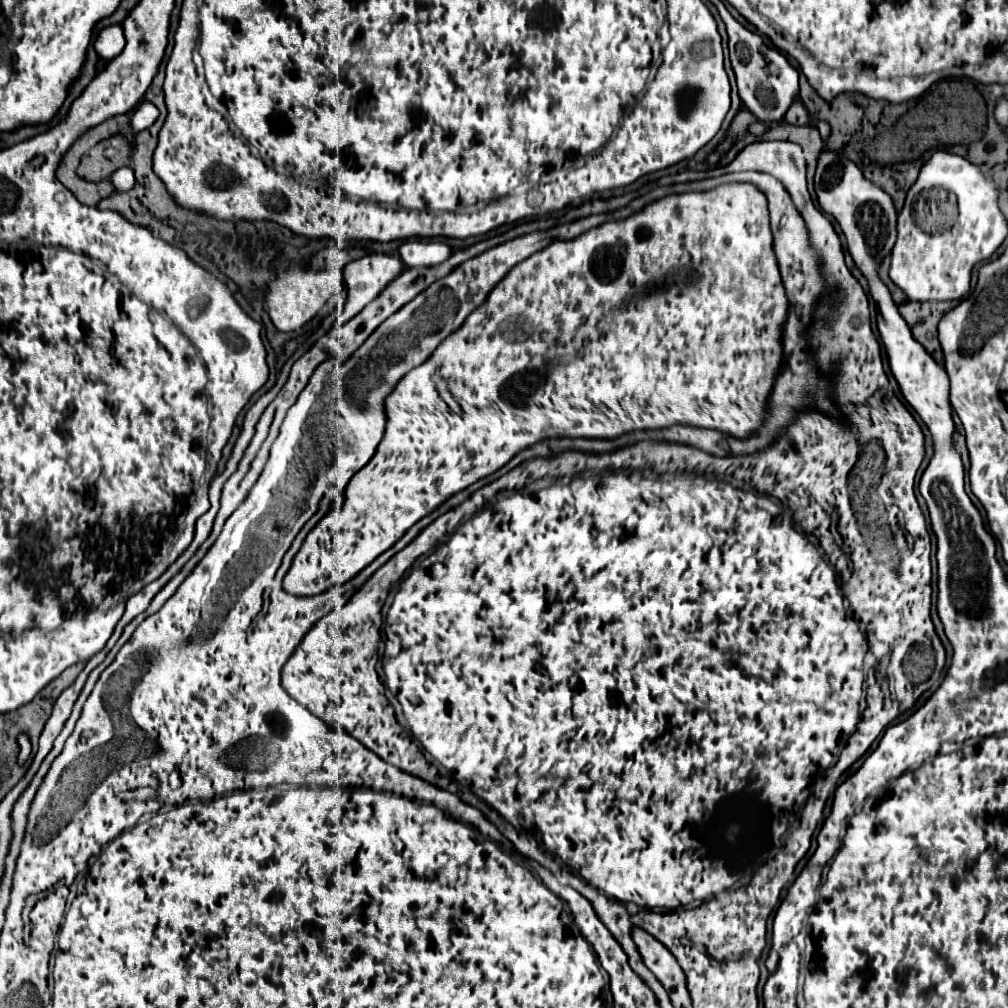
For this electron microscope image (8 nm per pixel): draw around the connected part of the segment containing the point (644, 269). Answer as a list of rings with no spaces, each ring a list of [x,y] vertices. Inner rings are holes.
[[[731,182],[731,184],[721,184],[721,186],[715,186],[711,190],[705,190],[705,192],[683,192],[683,194],[671,194],[671,196],[663,196],[651,204],[647,204],[643,210],[639,210],[637,214],[631,214],[629,218],[625,218],[623,222],[605,222],[601,226],[597,226],[597,230],[589,230],[585,234],[581,234],[581,238],[573,238],[573,242],[555,242],[555,244],[549,244],[545,250],[533,254],[533,258],[527,258],[525,262],[521,262],[521,266],[515,266],[491,292],[489,292],[489,298],[485,300],[485,306],[479,306],[473,314],[469,314],[469,318],[465,320],[465,324],[461,328],[455,330],[455,334],[449,334],[449,338],[445,338],[437,348],[435,352],[427,358],[425,364],[417,366],[415,370],[411,370],[409,374],[405,374],[405,378],[401,378],[401,382],[397,382],[397,386],[393,388],[393,392],[387,396],[387,402],[385,402],[385,412],[387,412],[387,430],[385,430],[385,436],[381,440],[381,444],[377,446],[377,452],[375,456],[365,464],[365,470],[359,470],[347,490],[345,490],[345,504],[341,508],[341,512],[333,512],[333,514],[327,514],[317,526],[315,530],[311,530],[311,534],[307,536],[307,540],[303,542],[303,550],[299,554],[303,554],[303,562],[311,562],[315,566],[311,568],[305,568],[305,570],[297,570],[295,568],[295,562],[297,562],[297,556],[293,558],[291,562],[291,568],[287,572],[287,576],[283,578],[283,590],[287,594],[293,594],[293,596],[315,596],[315,594],[321,594],[325,590],[329,590],[331,586],[337,586],[337,584],[345,584],[349,582],[353,576],[357,576],[365,566],[369,566],[379,554],[383,554],[385,550],[389,550],[415,522],[419,522],[423,516],[431,514],[439,504],[443,504],[449,496],[465,490],[467,486],[471,486],[473,482],[497,472],[501,466],[505,466],[515,454],[519,454],[521,450],[533,446],[535,442],[541,442],[541,440],[549,440],[549,438],[603,438],[603,440],[613,440],[613,434],[617,434],[617,438],[621,436],[621,430],[629,430],[629,432],[635,432],[635,430],[657,430],[657,426],[675,426],[675,424],[681,424],[681,426],[693,426],[693,428],[709,428],[709,430],[719,430],[723,434],[729,434],[733,438],[749,438],[751,434],[755,434],[755,430],[759,426],[763,426],[765,418],[767,418],[767,400],[771,396],[771,390],[773,390],[773,384],[779,376],[779,368],[781,368],[781,360],[783,360],[783,342],[781,342],[781,332],[783,332],[783,326],[787,322],[787,308],[789,304],[785,302],[785,290],[783,290],[783,282],[781,282],[781,272],[779,272],[779,266],[777,266],[777,260],[775,260],[775,254],[773,254],[773,234],[771,234],[771,226],[769,226],[769,210],[767,210],[767,198],[765,194],[761,194],[761,190],[757,190],[757,186],[753,184],[747,184],[747,182]],[[639,246],[649,246],[653,248],[653,252],[645,252],[645,250],[637,250]]]

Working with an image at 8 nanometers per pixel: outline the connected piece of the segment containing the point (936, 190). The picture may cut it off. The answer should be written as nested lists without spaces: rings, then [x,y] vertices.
[[[941,148],[935,151],[935,154],[931,156],[931,160],[927,164],[923,164],[921,172],[919,172],[919,178],[917,182],[911,186],[911,190],[907,192],[907,198],[905,198],[905,206],[899,212],[899,224],[897,224],[897,242],[895,242],[895,248],[891,252],[891,270],[889,270],[889,276],[891,280],[909,296],[909,300],[917,300],[917,302],[925,302],[925,300],[959,300],[963,298],[969,288],[971,288],[971,270],[977,262],[983,262],[983,260],[989,260],[991,254],[1001,246],[1001,242],[1005,240],[1007,236],[1007,220],[1005,216],[1001,214],[999,206],[997,206],[997,186],[993,180],[985,178],[981,174],[981,170],[971,164],[969,160],[961,158],[961,156],[955,156],[955,154],[949,152],[946,148]]]

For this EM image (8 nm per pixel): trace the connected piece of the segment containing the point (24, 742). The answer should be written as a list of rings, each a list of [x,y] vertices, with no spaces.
[[[20,734],[17,738],[17,741],[20,746],[18,764],[23,765],[31,753],[31,743],[25,734]]]

